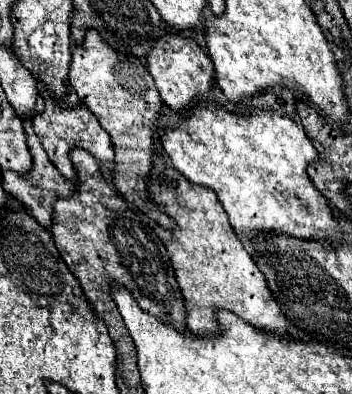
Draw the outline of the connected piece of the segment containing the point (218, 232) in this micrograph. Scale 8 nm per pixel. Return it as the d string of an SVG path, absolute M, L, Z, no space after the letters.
M158 139L154 141L152 151L154 161L150 175L146 177L146 191L148 197L176 221L176 229L172 229L172 239L166 243L166 249L186 301L188 329L194 335L214 335L218 329L216 311L228 309L258 329L274 331L278 335L288 333L288 321L270 289L266 289L266 279L260 269L236 237L216 193L208 187L190 183L178 169L174 169Z

